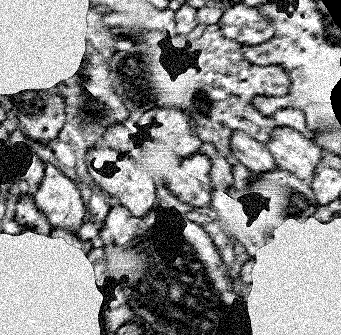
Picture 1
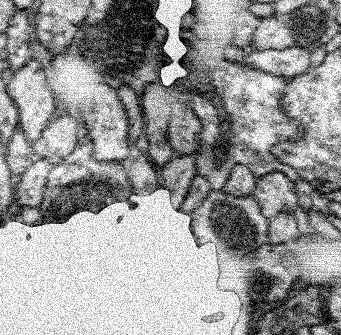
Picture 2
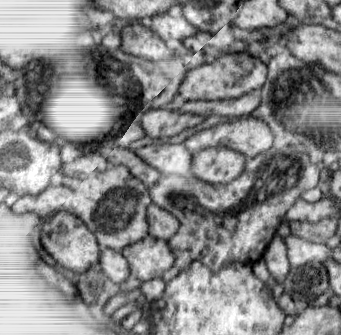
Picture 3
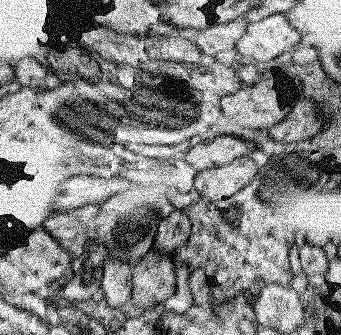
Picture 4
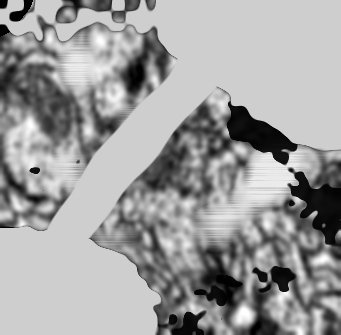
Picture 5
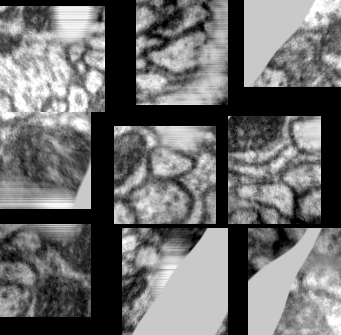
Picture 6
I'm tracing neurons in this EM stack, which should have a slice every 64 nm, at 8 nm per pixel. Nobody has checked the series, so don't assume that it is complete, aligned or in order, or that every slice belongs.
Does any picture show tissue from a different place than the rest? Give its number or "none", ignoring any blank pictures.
5

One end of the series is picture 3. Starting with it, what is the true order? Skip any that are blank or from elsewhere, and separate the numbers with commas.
3, 2, 6, 1, 4

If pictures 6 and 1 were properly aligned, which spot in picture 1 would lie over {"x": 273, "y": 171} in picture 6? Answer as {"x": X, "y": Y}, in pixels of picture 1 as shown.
{"x": 204, "y": 217}

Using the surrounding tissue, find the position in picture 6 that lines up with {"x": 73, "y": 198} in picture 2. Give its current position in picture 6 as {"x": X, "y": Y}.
{"x": 306, "y": 325}

